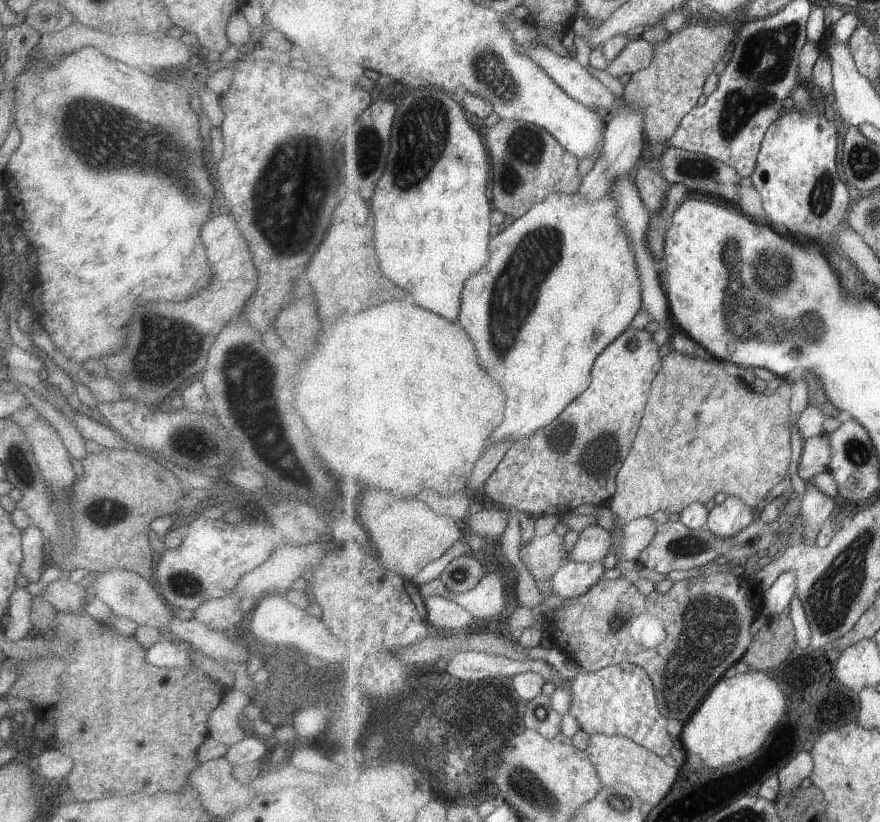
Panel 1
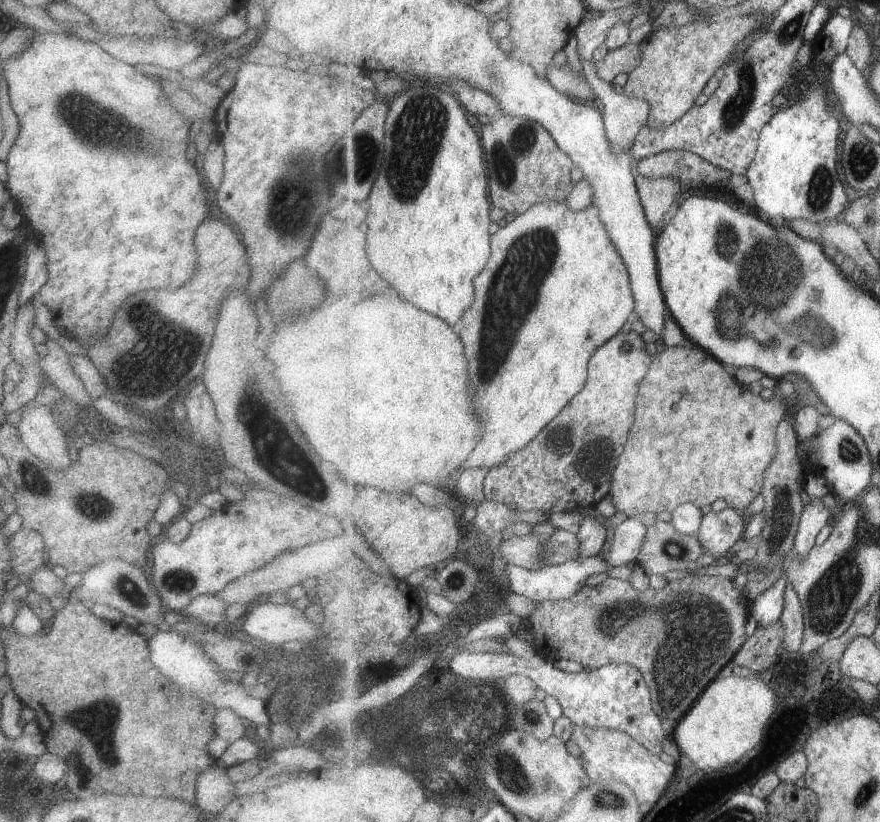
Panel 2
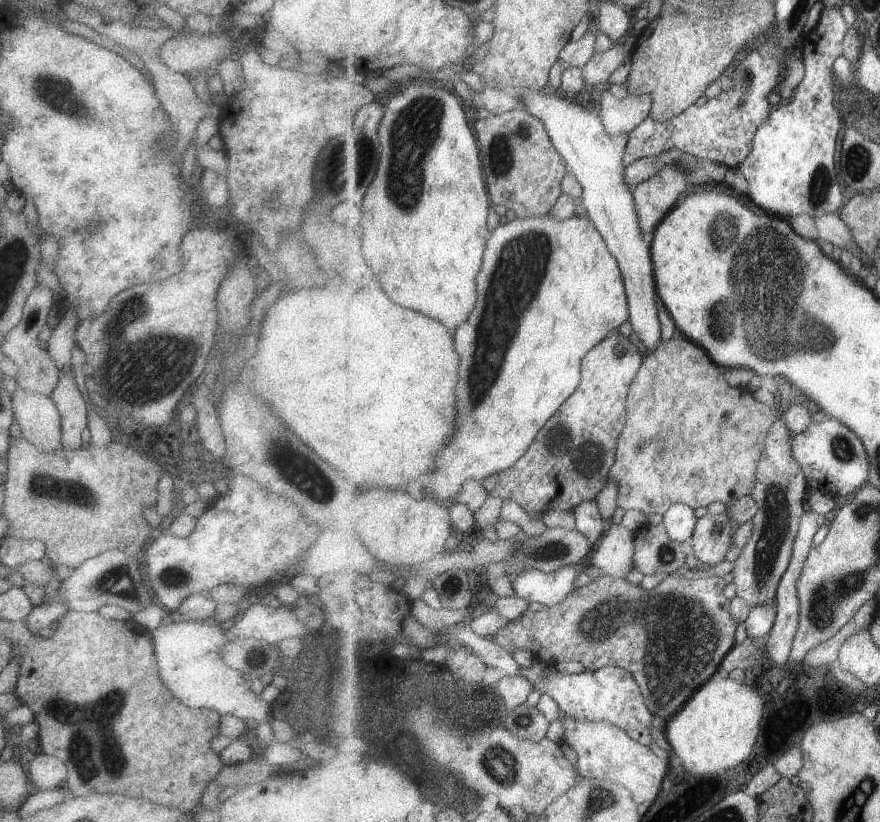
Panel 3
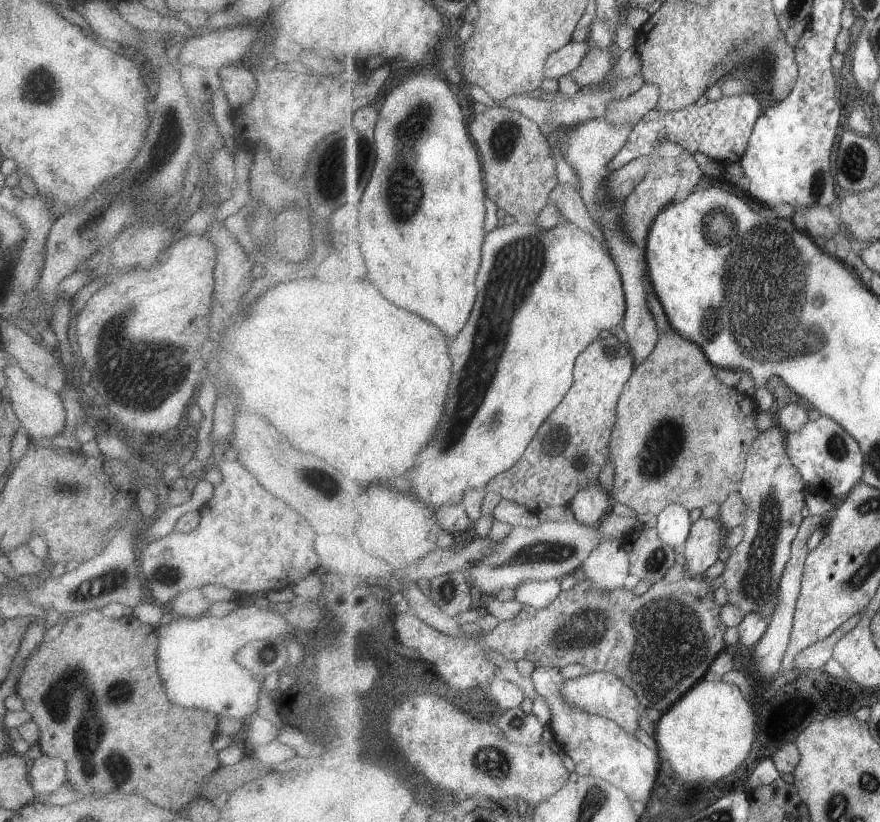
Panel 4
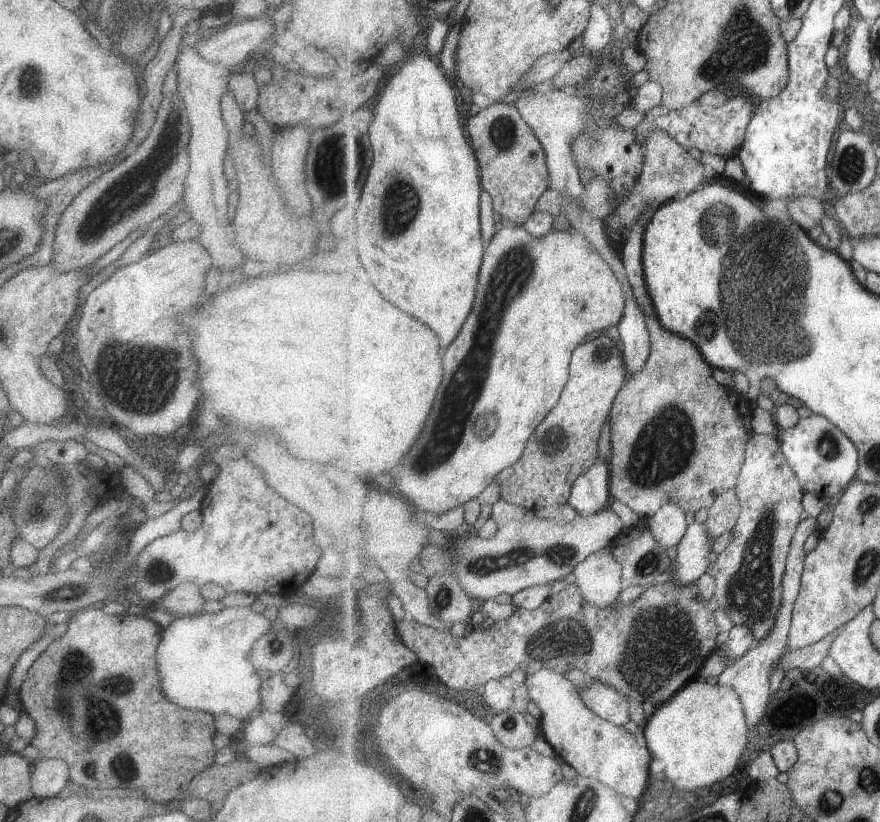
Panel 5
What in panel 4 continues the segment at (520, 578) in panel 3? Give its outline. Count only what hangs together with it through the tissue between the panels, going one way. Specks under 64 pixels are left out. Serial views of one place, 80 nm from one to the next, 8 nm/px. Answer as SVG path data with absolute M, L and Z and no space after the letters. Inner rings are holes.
M531 579L516 588L515 598L537 609L549 606L563 591L562 579Z

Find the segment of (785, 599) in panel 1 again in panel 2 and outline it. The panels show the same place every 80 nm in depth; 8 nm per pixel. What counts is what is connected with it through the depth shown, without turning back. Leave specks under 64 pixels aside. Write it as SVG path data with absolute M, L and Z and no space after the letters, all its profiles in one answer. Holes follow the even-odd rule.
M784 576L753 602L750 616L755 619L757 629L768 628L773 622L780 621L785 609L785 590L787 579Z

